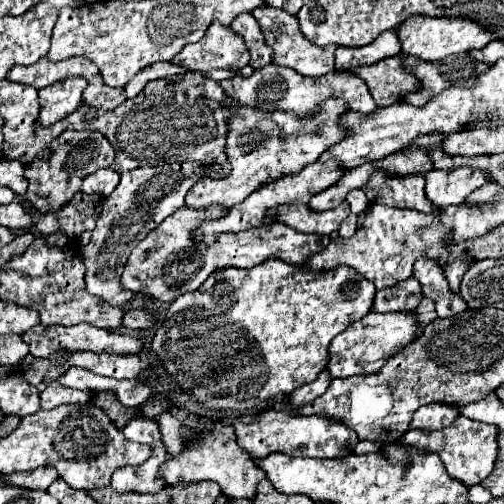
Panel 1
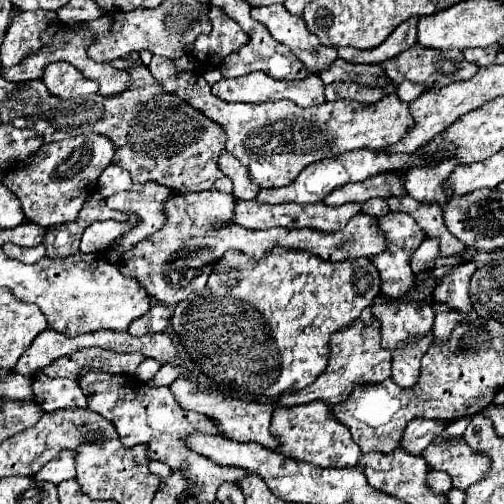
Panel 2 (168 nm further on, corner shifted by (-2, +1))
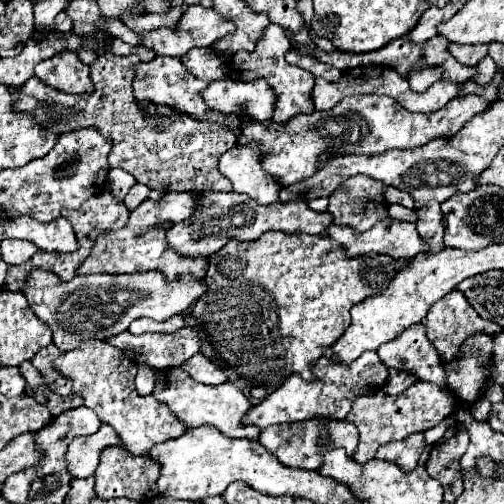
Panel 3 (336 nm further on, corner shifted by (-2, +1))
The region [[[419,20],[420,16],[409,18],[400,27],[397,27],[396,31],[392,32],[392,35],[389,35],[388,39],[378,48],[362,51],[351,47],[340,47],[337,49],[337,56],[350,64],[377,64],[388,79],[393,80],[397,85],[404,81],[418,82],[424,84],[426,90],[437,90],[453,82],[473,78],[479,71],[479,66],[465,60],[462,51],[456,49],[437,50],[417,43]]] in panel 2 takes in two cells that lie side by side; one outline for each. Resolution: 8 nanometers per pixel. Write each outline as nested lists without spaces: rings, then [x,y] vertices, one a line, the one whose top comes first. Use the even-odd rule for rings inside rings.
[[[412,16],[405,21],[396,31],[389,35],[384,43],[378,48],[369,48],[369,50],[358,50],[351,47],[340,47],[337,49],[337,56],[350,64],[377,64],[394,58],[400,52],[409,49],[417,43],[418,23],[420,16]]]
[[[415,43],[414,46],[405,49],[394,58],[379,63],[378,67],[381,67],[388,79],[393,80],[397,85],[404,81],[418,82],[424,84],[426,90],[437,90],[453,82],[469,80],[479,71],[479,66],[465,60],[460,50],[437,50],[421,46],[419,43]]]

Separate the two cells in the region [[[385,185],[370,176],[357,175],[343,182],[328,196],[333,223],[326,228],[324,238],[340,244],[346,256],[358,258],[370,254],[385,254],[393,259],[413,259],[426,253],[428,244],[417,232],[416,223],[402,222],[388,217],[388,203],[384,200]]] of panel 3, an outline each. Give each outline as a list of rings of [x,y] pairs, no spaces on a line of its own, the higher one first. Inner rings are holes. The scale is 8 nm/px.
[[[370,176],[350,177],[328,196],[327,211],[333,216],[333,223],[340,224],[341,227],[351,227],[360,234],[380,223],[380,220],[388,219],[388,203],[384,200],[384,188],[385,185],[381,181]]]
[[[391,217],[380,220],[380,223],[360,234],[351,227],[341,227],[340,224],[332,223],[326,228],[323,235],[324,238],[340,244],[343,251],[345,251],[345,255],[351,258],[374,253],[389,255],[393,259],[413,259],[414,256],[426,253],[428,249],[428,244],[417,232],[416,223],[402,222]]]

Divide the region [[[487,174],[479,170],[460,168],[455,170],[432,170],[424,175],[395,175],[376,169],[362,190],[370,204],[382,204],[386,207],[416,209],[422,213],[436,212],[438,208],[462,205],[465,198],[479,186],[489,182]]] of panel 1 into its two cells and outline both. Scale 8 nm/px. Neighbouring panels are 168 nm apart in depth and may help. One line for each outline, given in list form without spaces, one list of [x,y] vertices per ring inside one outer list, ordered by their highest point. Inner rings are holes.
[[[469,168],[432,170],[424,179],[425,196],[438,208],[462,205],[471,192],[490,181],[487,174]]]
[[[376,169],[362,190],[370,204],[382,204],[386,207],[416,209],[422,213],[438,210],[425,196],[424,175],[395,175]]]

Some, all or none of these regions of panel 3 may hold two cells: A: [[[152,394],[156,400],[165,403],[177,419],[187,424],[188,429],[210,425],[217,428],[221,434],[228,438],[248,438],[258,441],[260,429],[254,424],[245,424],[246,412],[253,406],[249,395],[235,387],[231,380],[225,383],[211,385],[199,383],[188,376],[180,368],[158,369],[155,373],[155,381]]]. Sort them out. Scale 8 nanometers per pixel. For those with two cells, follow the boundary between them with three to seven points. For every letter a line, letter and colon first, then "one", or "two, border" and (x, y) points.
A: one

